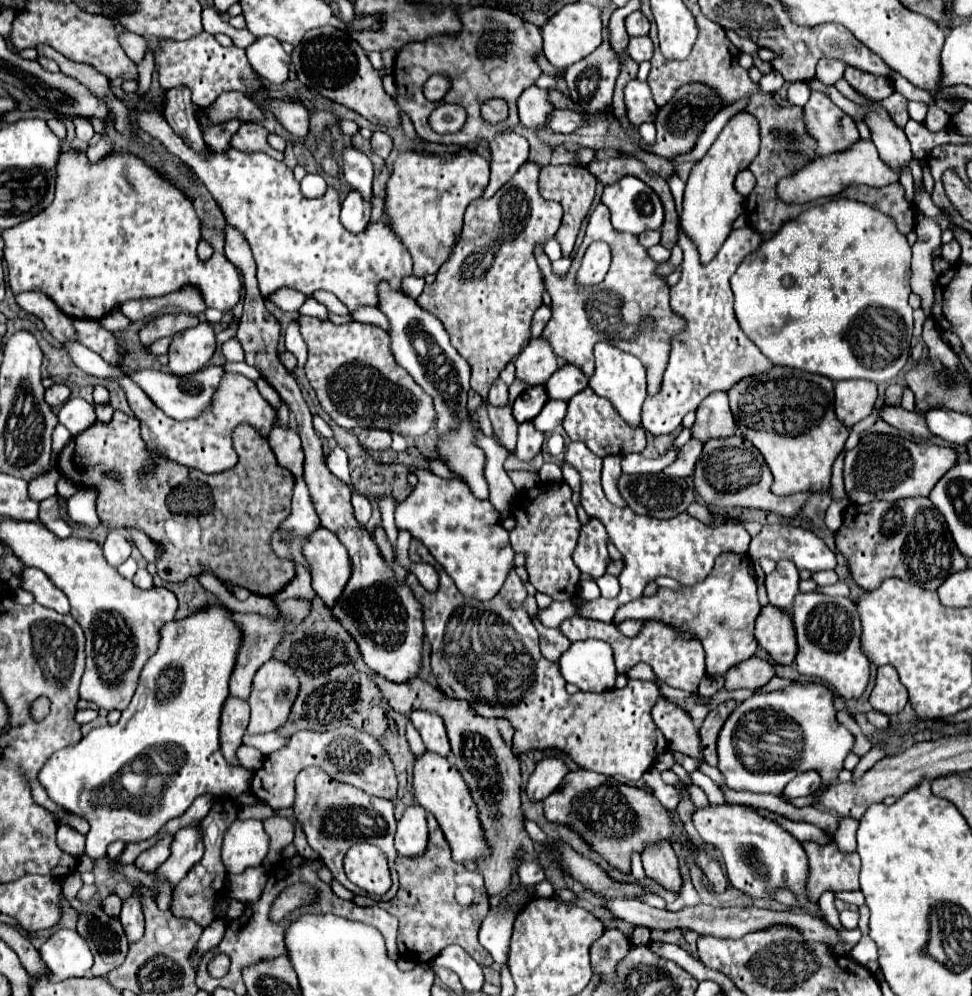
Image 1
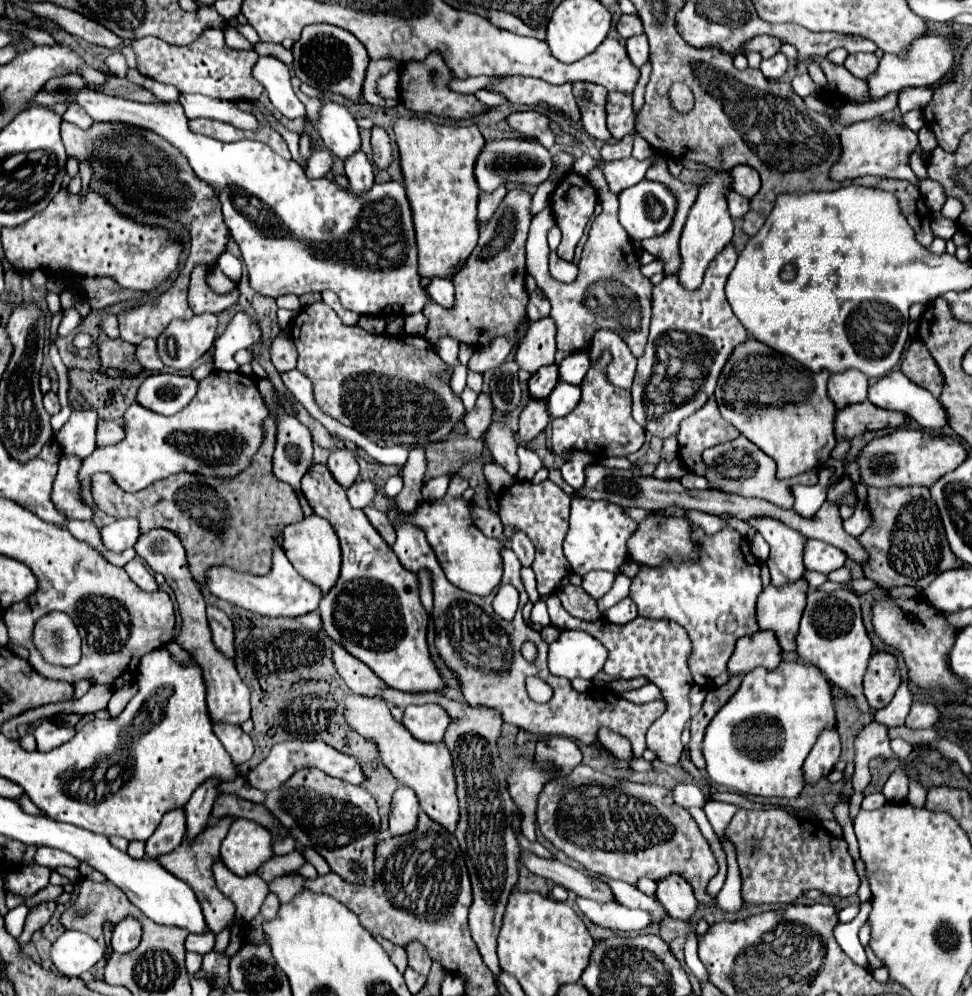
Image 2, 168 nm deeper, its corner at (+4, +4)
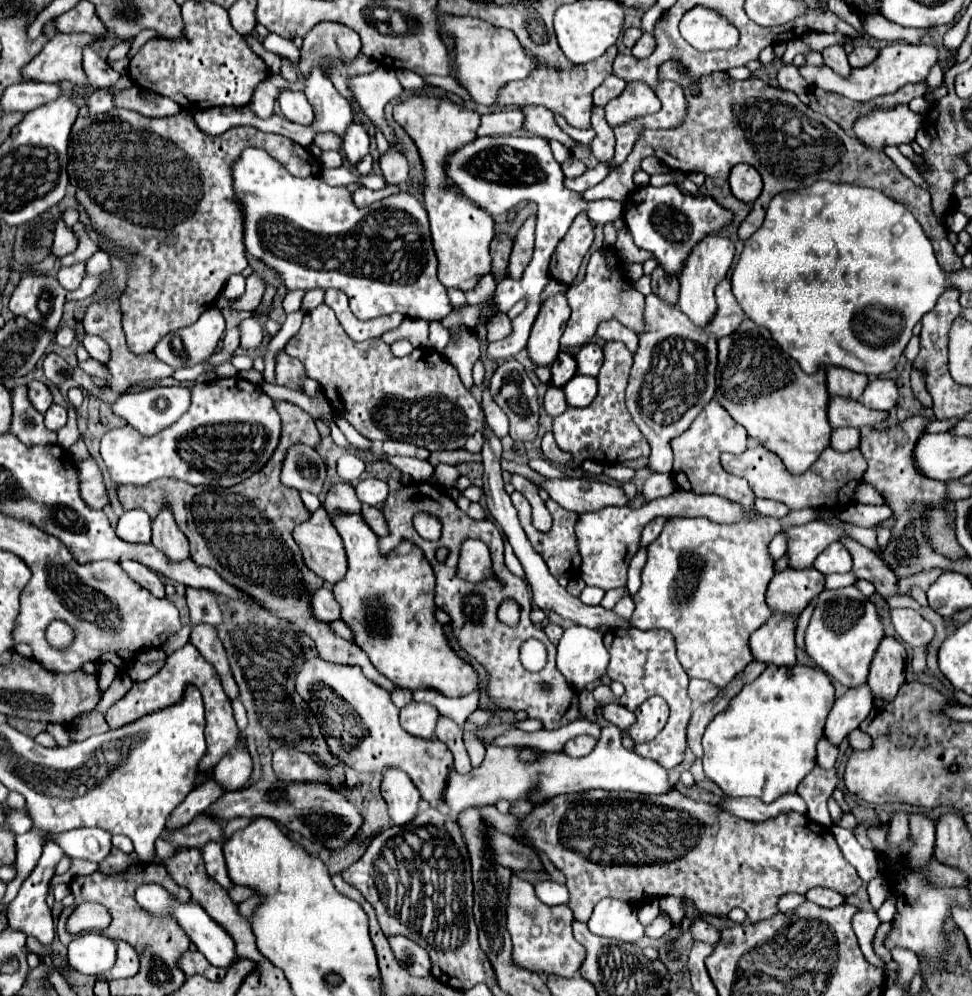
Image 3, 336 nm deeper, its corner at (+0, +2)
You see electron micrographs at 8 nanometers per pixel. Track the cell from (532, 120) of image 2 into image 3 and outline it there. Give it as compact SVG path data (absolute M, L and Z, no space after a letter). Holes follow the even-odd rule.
M503 110L495 114L481 116L479 136L497 136L497 134L515 134L523 128L525 114L521 110Z

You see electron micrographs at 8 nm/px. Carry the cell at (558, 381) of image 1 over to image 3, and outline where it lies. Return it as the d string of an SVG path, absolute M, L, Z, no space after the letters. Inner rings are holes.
M585 344L577 356L577 372L583 376L597 376L603 364L603 350L597 344Z

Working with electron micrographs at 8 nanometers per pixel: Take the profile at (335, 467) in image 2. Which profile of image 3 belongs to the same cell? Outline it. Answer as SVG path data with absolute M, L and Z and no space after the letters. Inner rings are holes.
M337 482L327 492L325 508L327 508L327 512L333 512L333 510L359 512L361 510L361 502L357 500L355 488L349 482Z

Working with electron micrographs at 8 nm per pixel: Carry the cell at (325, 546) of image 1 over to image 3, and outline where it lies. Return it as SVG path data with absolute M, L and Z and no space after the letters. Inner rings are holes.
M321 506L311 518L293 530L307 568L319 574L327 586L333 586L347 572L347 558L341 536L337 534L327 510Z

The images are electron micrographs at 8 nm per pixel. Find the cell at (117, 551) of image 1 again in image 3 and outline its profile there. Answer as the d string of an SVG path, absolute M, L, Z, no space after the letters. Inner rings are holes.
M129 510L117 522L115 532L119 538L131 544L149 544L151 542L151 518L143 510Z

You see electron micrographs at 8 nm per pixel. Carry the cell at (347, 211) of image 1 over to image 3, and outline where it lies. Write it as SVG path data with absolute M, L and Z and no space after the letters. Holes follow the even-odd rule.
M353 122L343 138L343 152L351 166L357 166L369 154L369 134L363 124Z

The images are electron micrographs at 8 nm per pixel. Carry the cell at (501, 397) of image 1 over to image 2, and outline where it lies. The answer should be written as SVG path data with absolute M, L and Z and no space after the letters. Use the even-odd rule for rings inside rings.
M479 394L479 400L477 400L473 412L467 412L465 418L463 418L465 436L467 438L481 438L485 434L487 426L491 424L491 416L493 416L491 396Z

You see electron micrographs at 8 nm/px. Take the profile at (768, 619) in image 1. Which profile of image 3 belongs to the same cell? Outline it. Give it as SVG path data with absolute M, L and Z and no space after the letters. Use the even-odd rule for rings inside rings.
M783 570L773 576L767 588L767 606L771 612L799 616L811 600L823 592L825 576L817 570Z

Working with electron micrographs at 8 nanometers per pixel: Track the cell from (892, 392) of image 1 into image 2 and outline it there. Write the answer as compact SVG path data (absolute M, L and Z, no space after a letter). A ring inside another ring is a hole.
M901 370L891 372L869 386L867 400L885 410L899 410L923 428L947 426L947 412L925 388L913 384Z

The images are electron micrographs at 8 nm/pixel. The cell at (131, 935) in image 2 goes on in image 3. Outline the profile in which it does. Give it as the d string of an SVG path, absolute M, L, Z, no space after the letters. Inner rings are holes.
M117 940L117 960L115 966L103 974L101 978L105 980L115 980L115 978L131 978L131 974L137 974L139 970L139 956L135 948L131 948L129 942Z

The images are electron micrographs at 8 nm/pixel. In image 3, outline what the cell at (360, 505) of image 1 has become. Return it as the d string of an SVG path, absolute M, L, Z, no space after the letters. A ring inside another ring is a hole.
M369 478L369 480L363 480L355 486L357 490L357 498L363 502L363 504L371 504L371 506L377 506L379 502L387 500L387 494L389 494L389 486L387 482L383 480L377 480L377 478Z

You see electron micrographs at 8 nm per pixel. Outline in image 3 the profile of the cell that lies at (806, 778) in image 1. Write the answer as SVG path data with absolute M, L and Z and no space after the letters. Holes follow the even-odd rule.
M867 684L847 690L843 698L835 700L831 714L827 716L825 724L827 742L839 746L853 728L859 728L859 724L867 718L871 706L873 706L873 696Z

